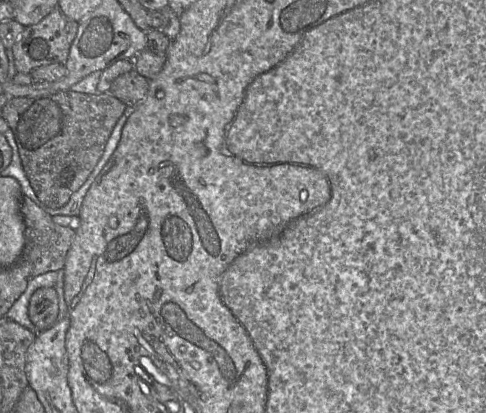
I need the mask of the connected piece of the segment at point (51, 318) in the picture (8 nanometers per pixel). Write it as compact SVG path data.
M55 287L37 289L31 296L28 314L39 331L51 328L59 314L58 295Z

